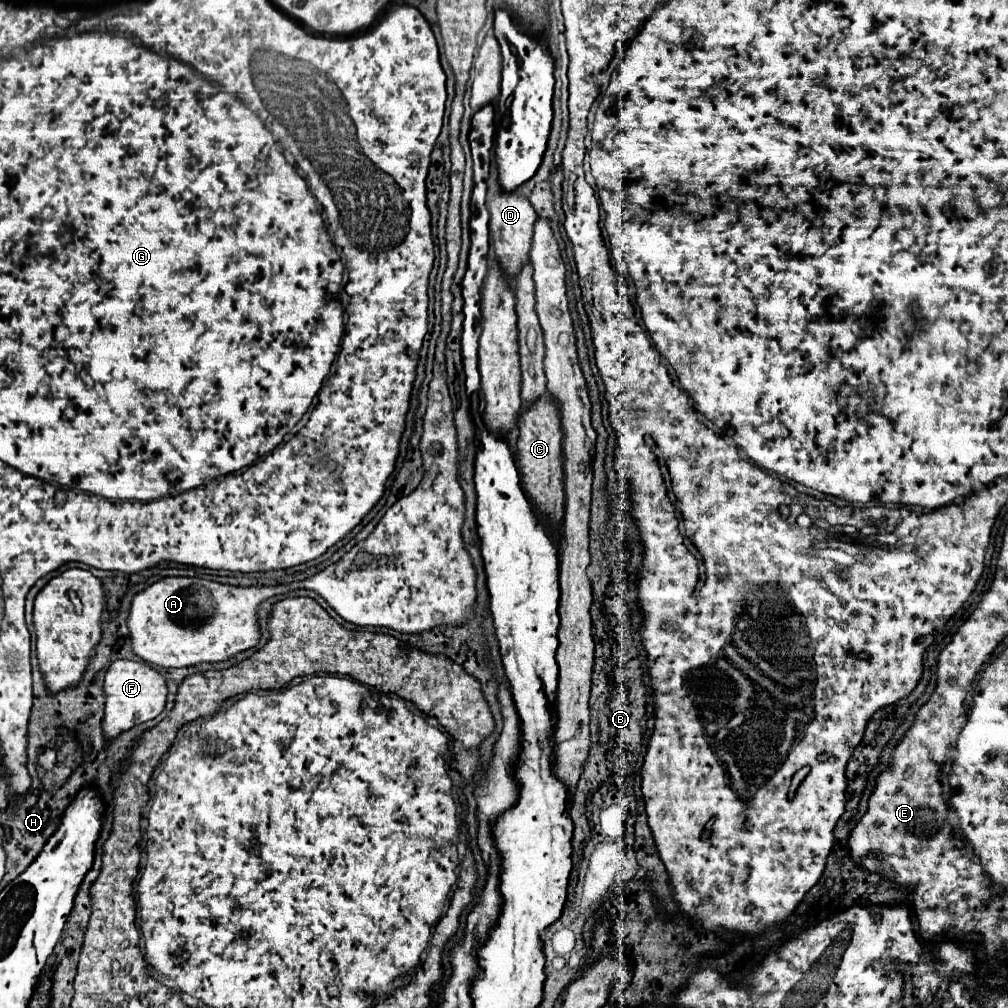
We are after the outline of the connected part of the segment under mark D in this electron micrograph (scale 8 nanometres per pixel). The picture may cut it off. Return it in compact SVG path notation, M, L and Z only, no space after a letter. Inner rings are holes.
M492 156L492 164L490 164L490 178L488 178L486 184L488 184L486 206L488 206L488 212L490 212L490 234L492 234L492 240L494 240L494 254L500 262L500 266L504 268L504 272L508 276L516 276L520 272L522 264L526 264L530 260L528 252L530 252L532 224L538 218L538 214L532 208L530 200L526 200L526 196L522 196L518 190L506 192L506 190L500 188L494 156Z

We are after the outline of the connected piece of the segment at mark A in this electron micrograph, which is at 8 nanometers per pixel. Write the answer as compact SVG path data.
M188 576L160 578L138 592L130 602L126 626L130 632L132 652L150 666L164 668L228 660L230 656L256 646L260 632L254 618L254 606L259 606L274 594L276 588L272 586L238 588Z

